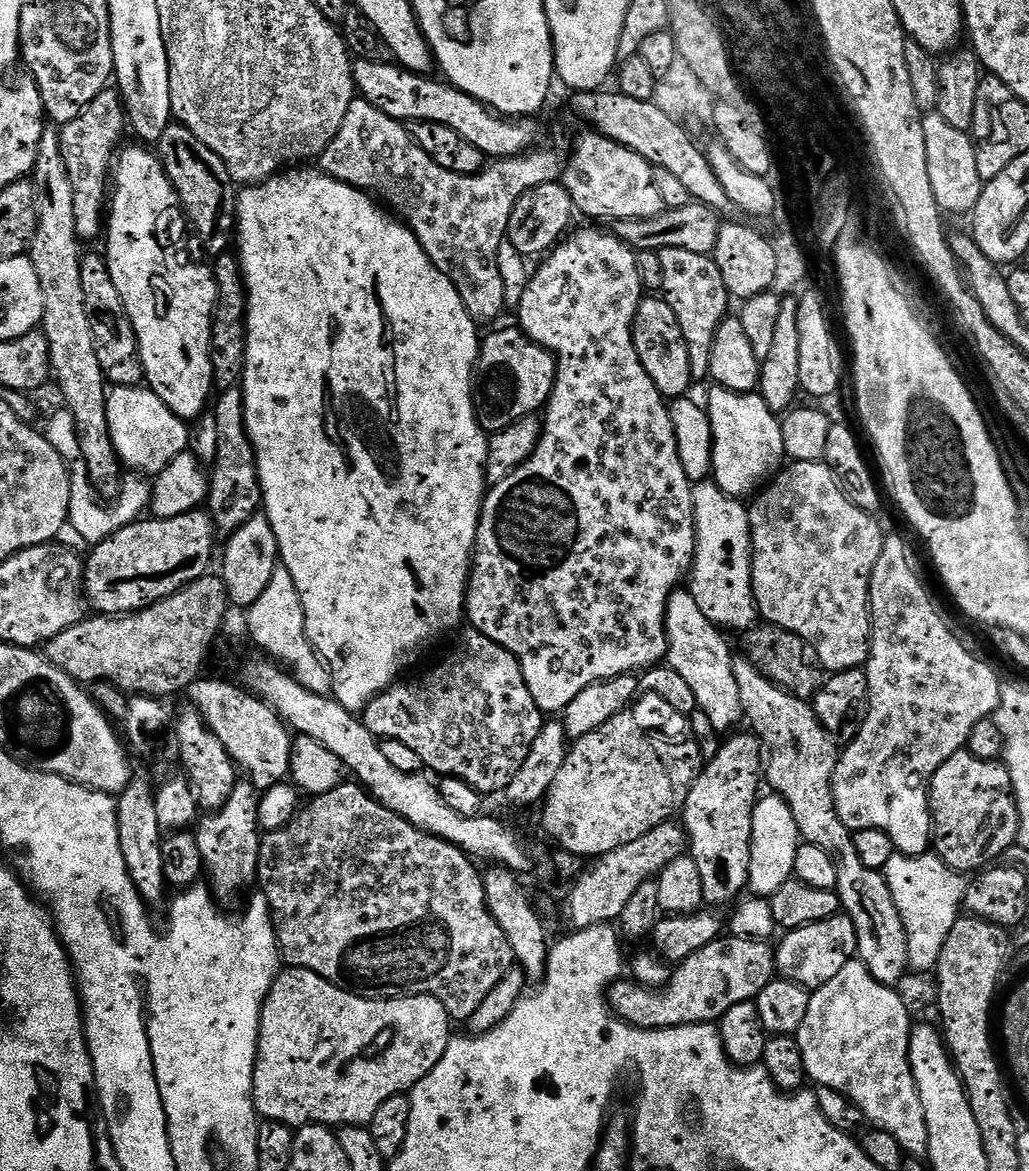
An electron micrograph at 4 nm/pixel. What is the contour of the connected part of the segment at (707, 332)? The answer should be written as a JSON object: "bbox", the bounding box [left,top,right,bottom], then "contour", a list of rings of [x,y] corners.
{"bbox":[659,248,730,381],"contour":[[[681,248],[659,249],[664,287],[662,298],[674,310],[678,326],[682,326],[682,338],[686,338],[686,350],[690,350],[690,370],[693,381],[707,381],[710,370],[710,350],[714,346],[714,334],[729,315],[730,297],[726,282],[722,282],[722,270],[718,270],[711,255],[694,254],[694,250]]]}

